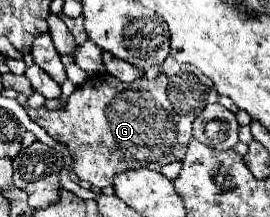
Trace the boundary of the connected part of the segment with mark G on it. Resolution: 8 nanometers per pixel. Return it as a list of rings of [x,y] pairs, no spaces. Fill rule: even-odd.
[[[172,59],[172,71],[160,73],[154,81],[146,81],[144,77],[132,83],[118,81],[112,75],[100,75],[90,77],[86,83],[76,87],[76,91],[68,97],[68,103],[64,109],[32,109],[28,105],[28,97],[18,93],[18,103],[26,109],[30,119],[38,123],[42,129],[48,131],[56,141],[64,143],[72,155],[76,157],[74,173],[80,181],[88,181],[94,187],[112,187],[114,177],[128,169],[162,169],[166,163],[182,161],[186,153],[186,145],[192,139],[192,123],[194,117],[206,107],[206,97],[218,97],[212,81],[208,77],[202,77],[198,69],[192,65],[186,67]]]

